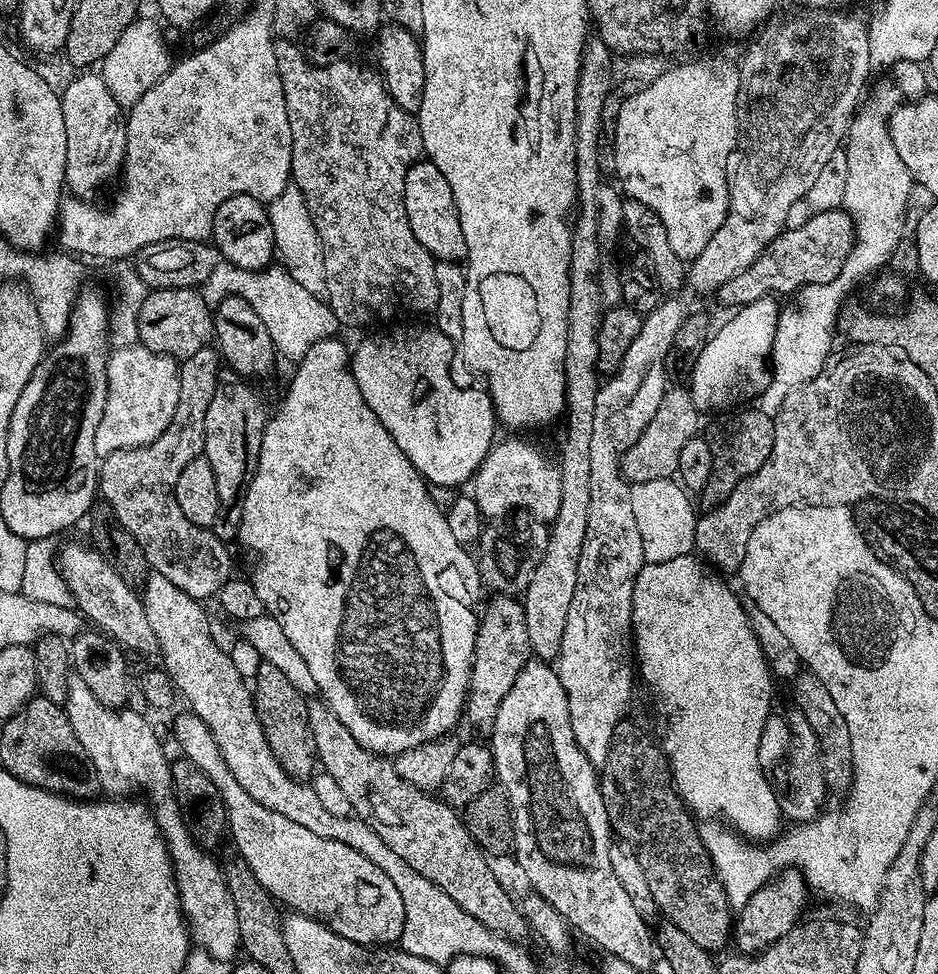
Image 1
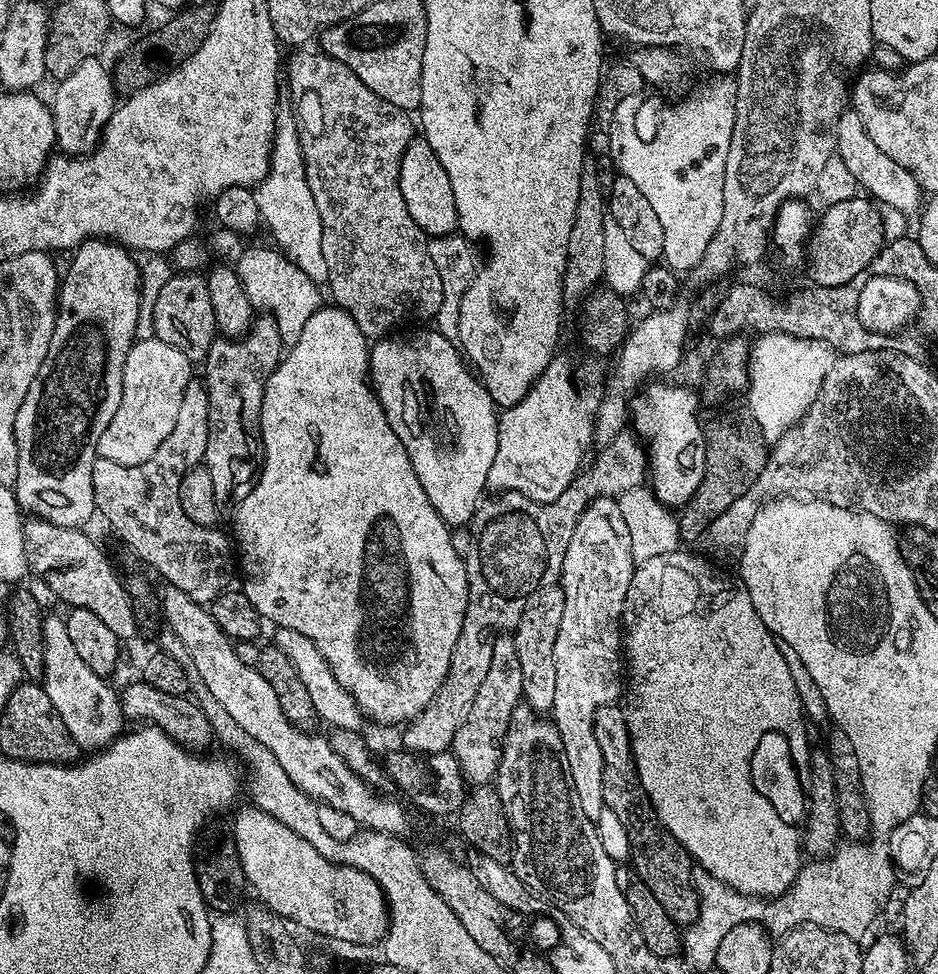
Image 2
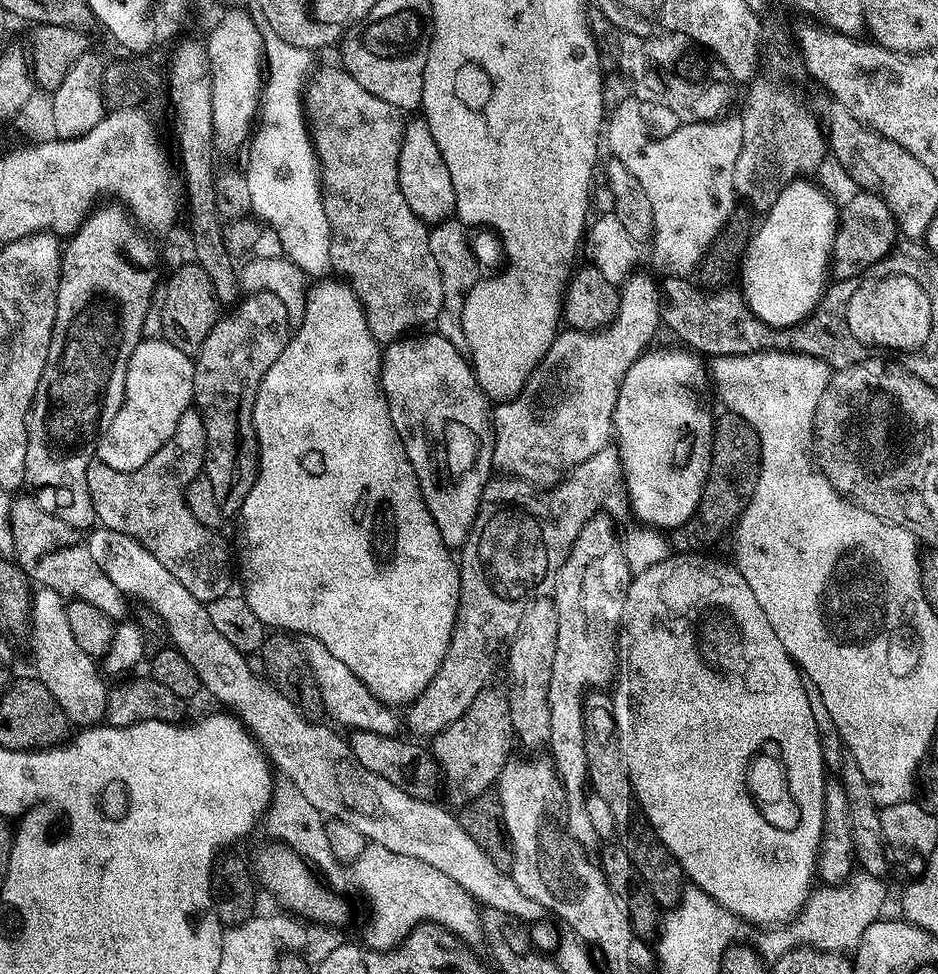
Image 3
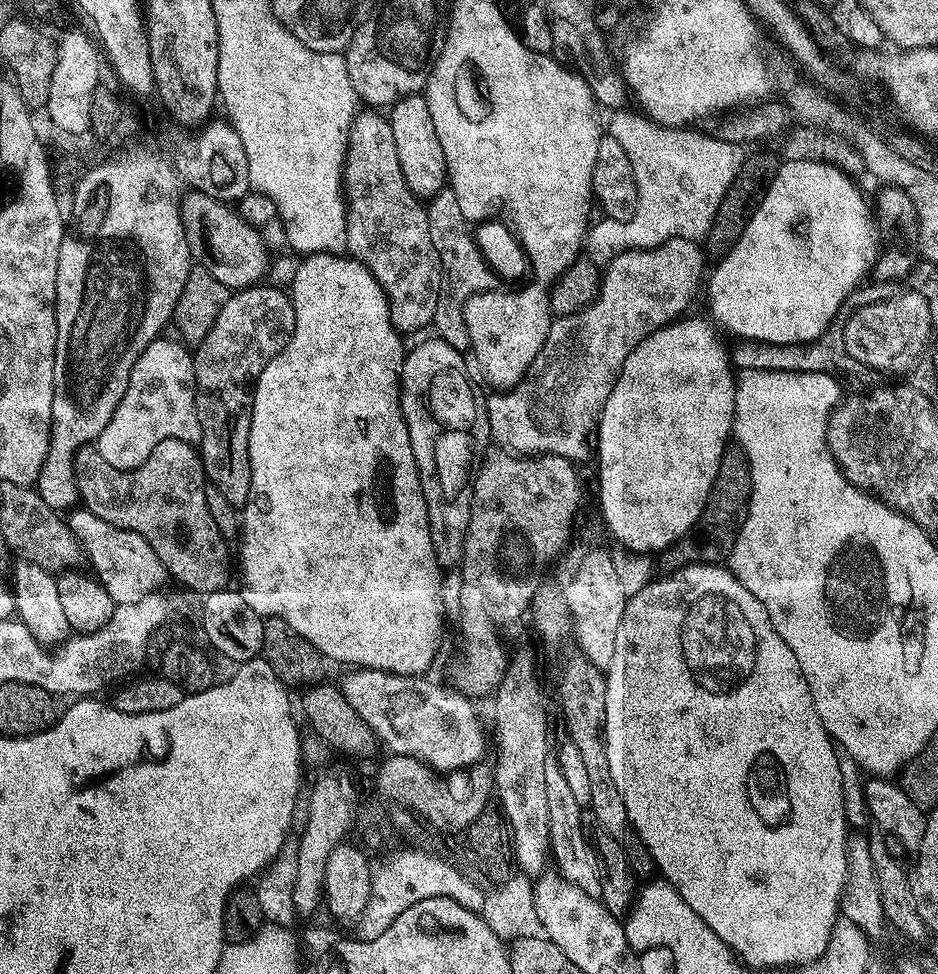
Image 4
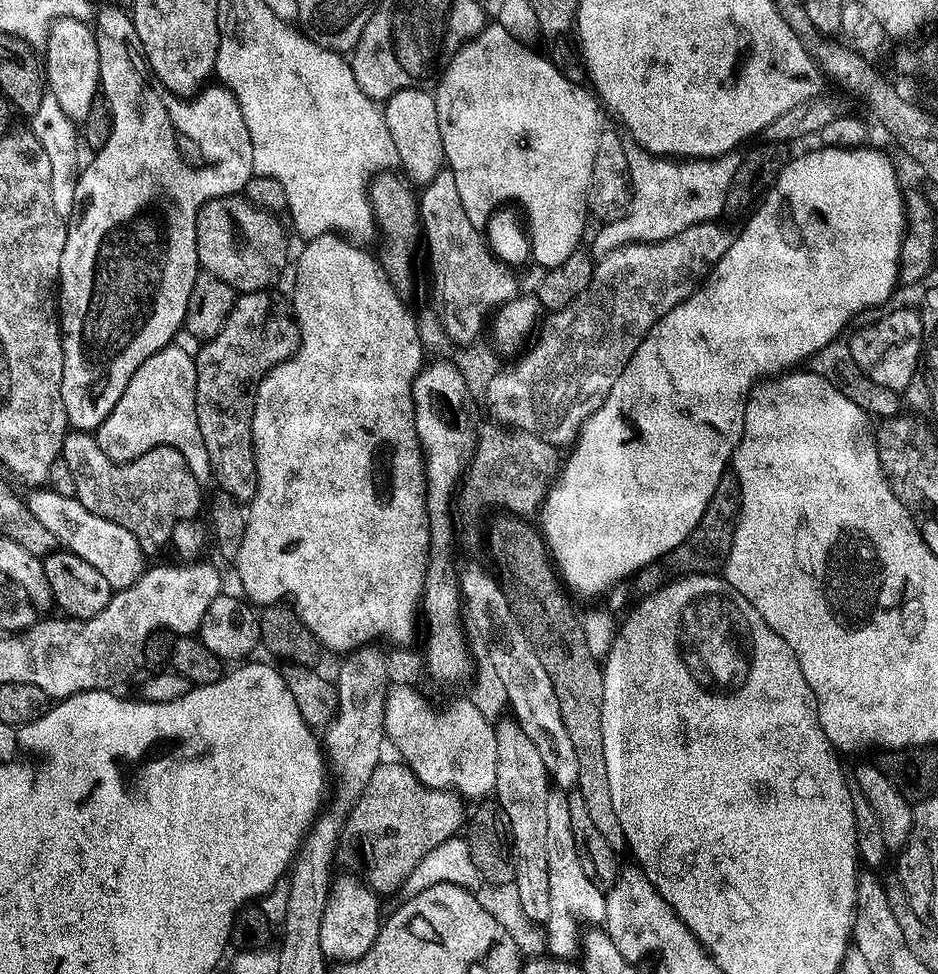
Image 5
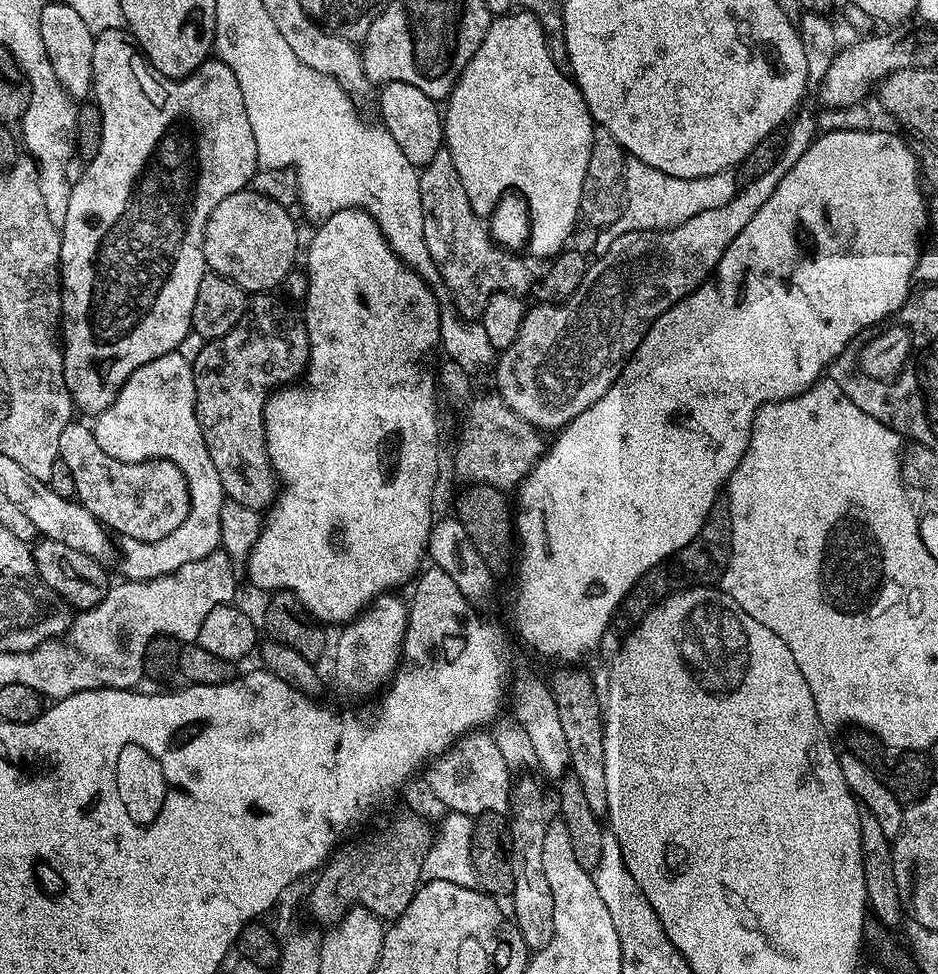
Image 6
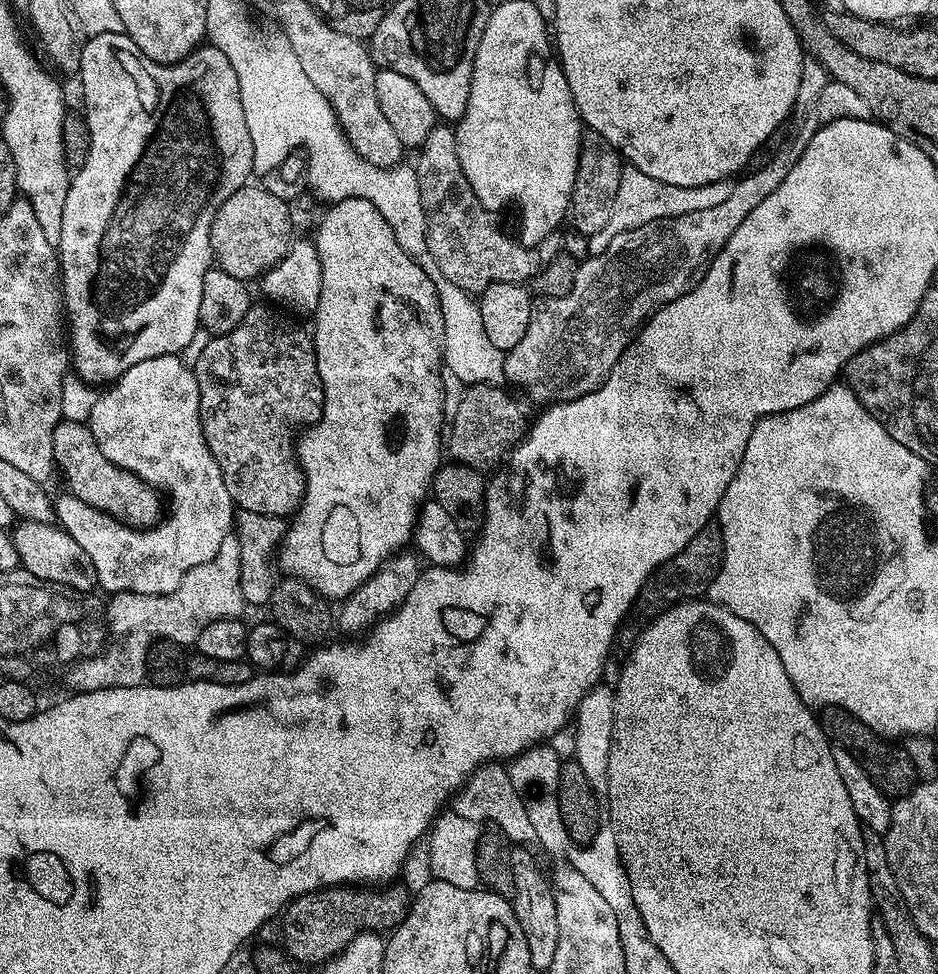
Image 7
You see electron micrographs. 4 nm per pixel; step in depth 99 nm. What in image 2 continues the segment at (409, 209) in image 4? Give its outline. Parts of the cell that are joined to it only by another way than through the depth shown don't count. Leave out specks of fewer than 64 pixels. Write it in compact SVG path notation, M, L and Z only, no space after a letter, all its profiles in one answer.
M296 50L292 57L286 60L286 92L292 95L292 105L290 111L296 118L296 133L300 139L302 146L302 158L306 166L306 182L310 182L310 194L314 194L314 206L318 206L318 218L322 218L322 258L326 258L326 270L328 271L328 279L326 288L332 291L335 307L343 308L349 312L354 318L354 322L358 322L358 330L362 330L362 334L369 338L383 338L389 334L395 333L399 324L404 324L407 320L428 320L431 321L438 314L438 306L442 306L442 278L438 278L438 269L434 266L434 258L430 258L430 250L428 249L429 237L424 235L424 231L418 226L418 222L414 222L414 218L410 218L410 210L406 210L406 202L402 198L402 190L400 189L400 167L402 166L402 154L406 154L406 146L414 139L412 132L412 124L414 128L414 120L409 113L402 111L398 106L394 106L394 102L386 102L386 98L378 98L378 94L374 94L374 90L370 90L370 86L366 86L366 82L362 82L362 78L358 78L358 74L354 74L354 70L350 70L346 66L342 66L342 62L338 62L334 58L330 58L326 53L319 50L313 52L304 52L308 50Z

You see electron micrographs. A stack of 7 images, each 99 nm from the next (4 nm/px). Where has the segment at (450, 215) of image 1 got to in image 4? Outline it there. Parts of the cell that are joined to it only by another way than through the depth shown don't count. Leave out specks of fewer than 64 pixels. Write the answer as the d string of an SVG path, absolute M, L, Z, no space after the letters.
M424 94L407 96L391 105L387 113L390 130L394 130L394 146L398 149L398 162L402 166L402 178L415 196L431 198L448 184L446 154L442 154L442 142L434 131L434 117L430 115L428 97Z

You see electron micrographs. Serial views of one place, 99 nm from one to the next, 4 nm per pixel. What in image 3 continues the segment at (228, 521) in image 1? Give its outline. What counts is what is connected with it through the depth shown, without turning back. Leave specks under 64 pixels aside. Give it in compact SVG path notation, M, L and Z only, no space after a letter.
M269 292L245 295L229 308L206 334L206 342L194 357L192 399L195 411L204 420L208 443L203 475L210 478L225 517L236 518L260 469L260 447L252 417L258 386L266 378L266 370L278 362L278 354L286 350L294 328L288 323L286 306Z

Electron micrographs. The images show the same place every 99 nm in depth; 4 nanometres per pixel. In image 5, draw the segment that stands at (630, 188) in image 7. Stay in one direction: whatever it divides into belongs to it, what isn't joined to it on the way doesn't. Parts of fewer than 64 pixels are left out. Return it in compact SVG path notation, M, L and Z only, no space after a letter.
M632 142L626 147L632 179L632 205L621 220L603 225L600 236L590 245L593 257L599 258L627 244L653 244L685 232L690 226L716 222L725 215L726 190L734 179L741 157L736 152L711 158L669 158L648 152Z

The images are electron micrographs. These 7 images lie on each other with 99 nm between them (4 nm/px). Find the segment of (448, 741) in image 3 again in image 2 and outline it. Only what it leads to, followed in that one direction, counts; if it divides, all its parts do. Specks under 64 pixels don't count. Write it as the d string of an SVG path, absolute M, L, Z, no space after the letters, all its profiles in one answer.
M508 634L501 635L490 658L490 670L486 670L486 678L482 681L482 686L478 686L478 694L474 694L470 714L466 714L462 726L458 726L452 739L451 754L469 785L486 784L495 777L500 765L500 747L504 744L508 723L523 695L524 679L522 668L518 666L515 639Z

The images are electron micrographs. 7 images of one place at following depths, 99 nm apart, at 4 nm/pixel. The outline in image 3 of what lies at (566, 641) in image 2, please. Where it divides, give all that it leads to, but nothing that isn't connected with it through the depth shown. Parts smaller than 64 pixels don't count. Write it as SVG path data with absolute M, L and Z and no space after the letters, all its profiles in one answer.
M597 514L584 523L582 534L578 534L570 550L568 561L562 570L558 570L554 589L554 603L558 610L558 642L554 650L548 695L550 738L546 748L552 751L550 763L564 790L562 808L566 813L566 831L584 850L595 849L598 844L596 831L586 815L584 805L588 784L584 698L589 690L600 690L613 683L617 670L616 637L630 583L617 529L612 529L611 522L602 517Z

